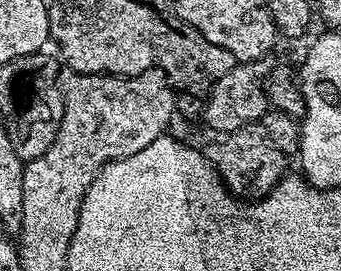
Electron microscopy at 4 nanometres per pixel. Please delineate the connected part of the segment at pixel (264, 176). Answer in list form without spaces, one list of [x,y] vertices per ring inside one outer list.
[[[243,126],[215,140],[217,142],[210,143],[206,149],[206,157],[235,197],[241,200],[264,198],[285,177],[286,155],[268,139],[263,126]]]

